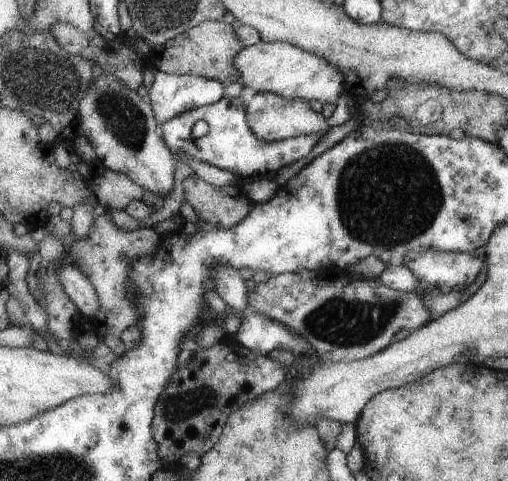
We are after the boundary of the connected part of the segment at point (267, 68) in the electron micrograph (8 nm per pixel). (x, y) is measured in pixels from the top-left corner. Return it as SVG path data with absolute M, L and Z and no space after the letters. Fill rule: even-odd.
M259 41L236 54L235 66L240 70L243 86L257 93L273 93L287 100L319 100L323 104L336 104L343 91L344 76L337 67L324 58L284 43Z

